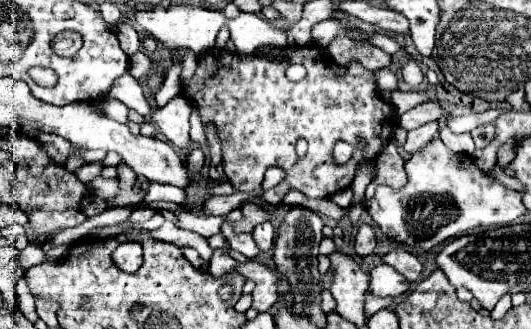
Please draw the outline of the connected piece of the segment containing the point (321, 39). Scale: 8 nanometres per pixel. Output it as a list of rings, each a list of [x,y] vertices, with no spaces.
[[[328,20],[328,22],[320,22],[312,28],[312,38],[316,40],[316,44],[320,46],[328,46],[332,42],[334,36],[338,34],[346,34],[346,30],[336,22],[336,20]]]

